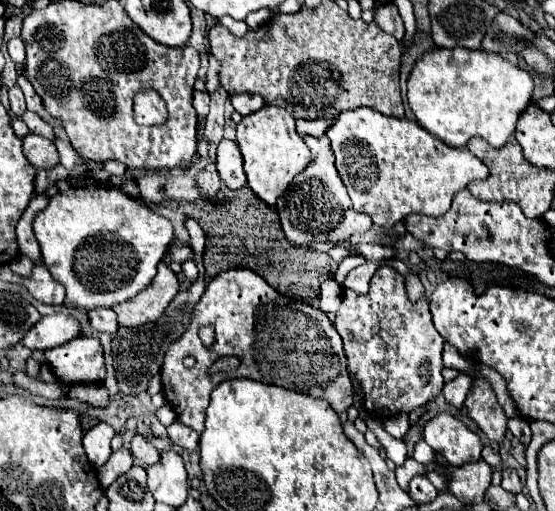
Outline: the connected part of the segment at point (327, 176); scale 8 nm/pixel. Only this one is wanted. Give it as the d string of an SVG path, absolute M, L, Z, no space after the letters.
M325 136L321 138L303 138L305 144L311 150L311 162L309 166L295 178L293 186L281 196L281 202L277 202L277 212L281 218L283 232L287 240L295 246L305 246L309 240L317 242L337 242L345 240L349 234L355 232L367 232L371 228L369 214L353 210L345 184L341 182L337 170L335 170L335 158L329 146L329 140Z

